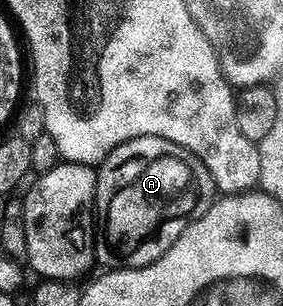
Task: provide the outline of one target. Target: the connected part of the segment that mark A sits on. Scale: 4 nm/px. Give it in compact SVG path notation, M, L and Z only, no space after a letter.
M138 136L114 147L96 170L95 257L100 259L107 254L113 254L116 258L124 258L127 254L134 253L163 222L168 222L171 218L187 219L197 209L196 170L198 171L198 163L193 154L186 152L178 144L162 140L158 136Z

